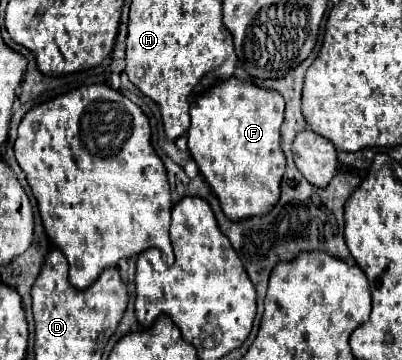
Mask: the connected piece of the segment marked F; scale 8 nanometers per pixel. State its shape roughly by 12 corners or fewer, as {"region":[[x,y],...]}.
{"region":[[230,77],[188,151],[234,221],[280,197],[284,97]]}

